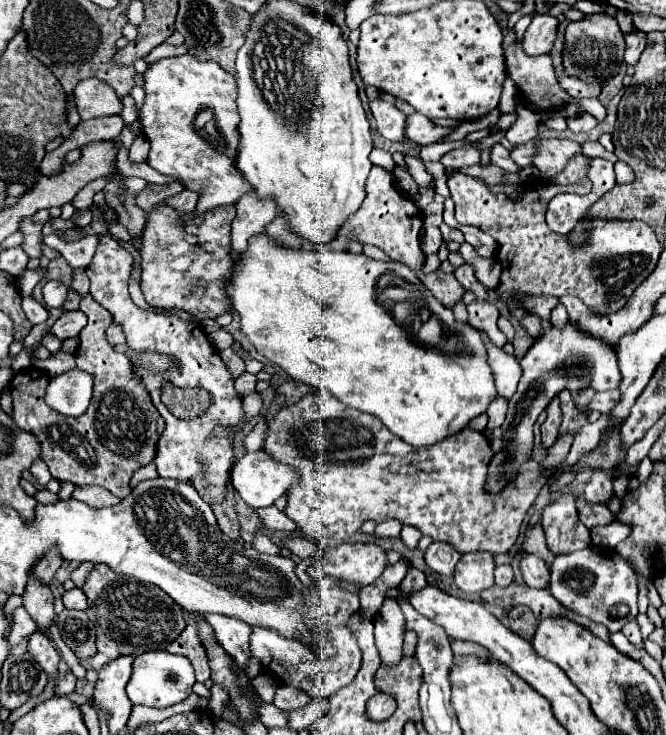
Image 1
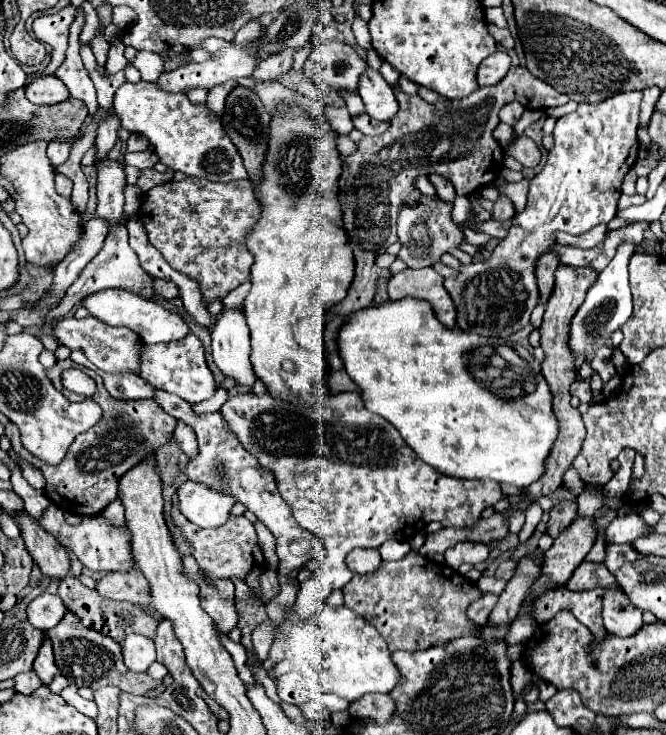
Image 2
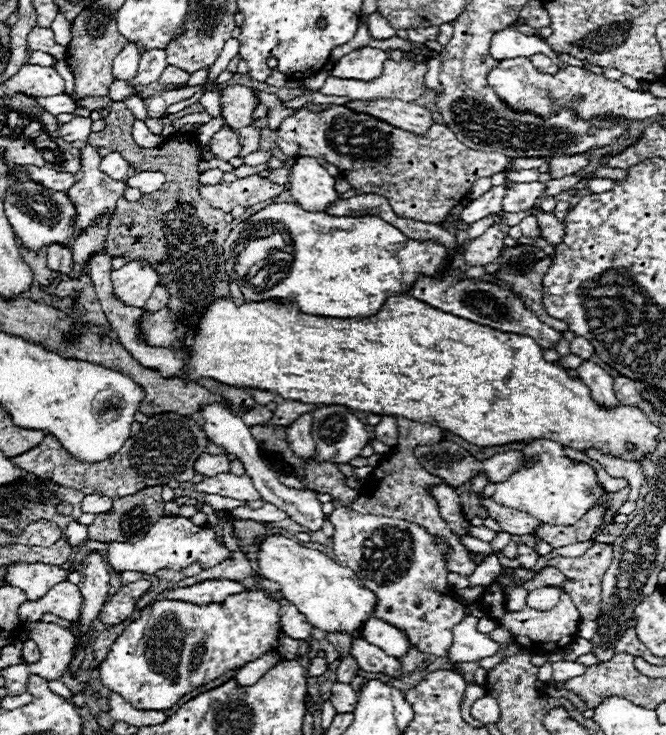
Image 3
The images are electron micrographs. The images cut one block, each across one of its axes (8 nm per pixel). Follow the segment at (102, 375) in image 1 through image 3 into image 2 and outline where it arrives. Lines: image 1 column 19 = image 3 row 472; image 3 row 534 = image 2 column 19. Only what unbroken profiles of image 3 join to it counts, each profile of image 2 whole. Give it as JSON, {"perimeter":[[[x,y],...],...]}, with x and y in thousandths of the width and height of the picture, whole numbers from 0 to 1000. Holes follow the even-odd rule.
{"perimeter":[[[105,487],[102,490],[93,490],[87,493],[81,501],[72,503],[72,512],[75,517],[81,520],[81,525],[96,533],[96,539],[105,544],[105,547],[123,547],[126,539],[120,536],[111,536],[105,531],[99,531],[93,525],[93,506],[102,503],[102,501],[117,501],[123,506],[129,506],[132,512],[138,512],[138,517],[144,520],[144,533],[138,539],[138,544],[144,550],[150,550],[150,555],[156,558],[156,566],[153,571],[138,580],[132,588],[120,590],[99,623],[87,631],[87,634],[72,634],[66,631],[63,626],[51,623],[30,601],[30,588],[21,577],[12,577],[6,590],[12,593],[15,604],[18,604],[18,612],[33,623],[39,626],[42,631],[48,631],[51,637],[57,637],[69,653],[69,661],[66,661],[66,669],[69,675],[75,678],[78,686],[87,686],[93,694],[102,694],[108,699],[120,699],[120,702],[144,702],[150,699],[168,680],[174,680],[174,667],[177,667],[177,650],[192,642],[198,634],[204,634],[210,626],[216,626],[219,620],[231,618],[231,612],[243,604],[249,604],[258,590],[261,590],[261,580],[264,580],[264,571],[261,569],[246,569],[246,558],[231,547],[231,544],[204,544],[204,547],[183,547],[183,544],[171,544],[162,531],[156,528],[153,522],[153,514],[120,498],[120,495],[111,495]]]}

